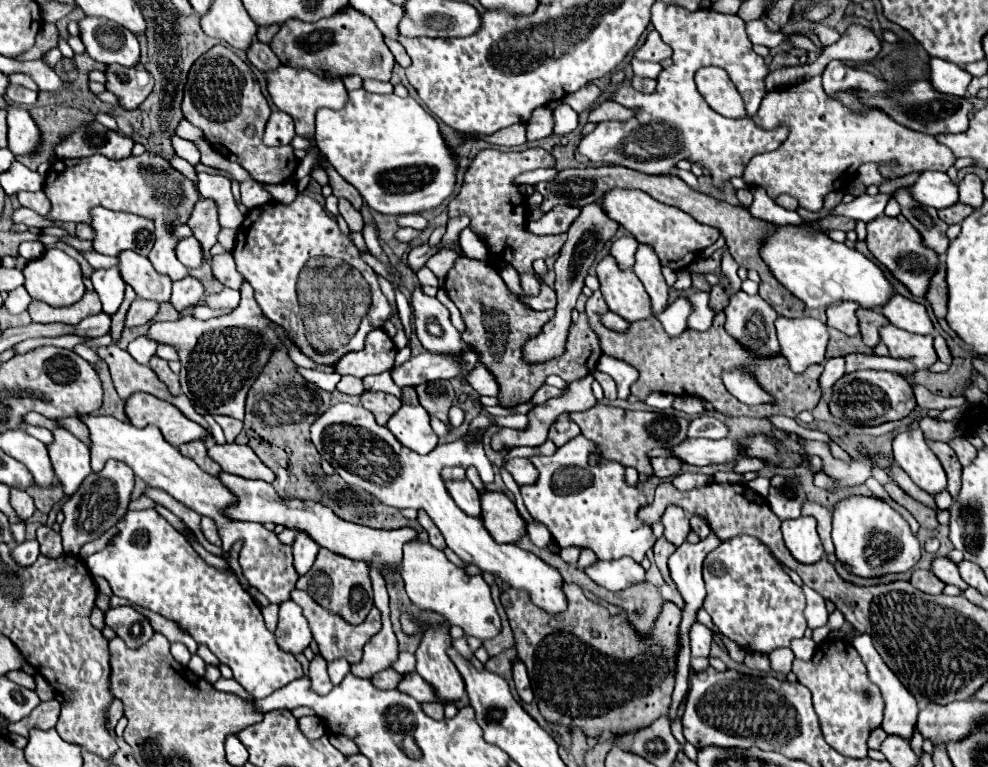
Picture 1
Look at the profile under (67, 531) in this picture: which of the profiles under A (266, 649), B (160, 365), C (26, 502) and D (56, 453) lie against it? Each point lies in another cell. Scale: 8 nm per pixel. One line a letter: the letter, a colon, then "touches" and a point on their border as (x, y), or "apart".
A: touches (121, 518)
B: apart
C: apart
D: touches (80, 483)

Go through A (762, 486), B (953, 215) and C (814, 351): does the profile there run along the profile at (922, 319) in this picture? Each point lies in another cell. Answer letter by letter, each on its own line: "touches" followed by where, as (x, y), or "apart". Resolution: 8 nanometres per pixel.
A: apart
B: apart
C: apart

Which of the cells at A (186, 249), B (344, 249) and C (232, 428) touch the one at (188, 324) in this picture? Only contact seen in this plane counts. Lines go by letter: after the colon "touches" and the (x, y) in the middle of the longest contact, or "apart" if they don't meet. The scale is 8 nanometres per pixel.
A: apart
B: touches (266, 315)
C: touches (230, 416)

